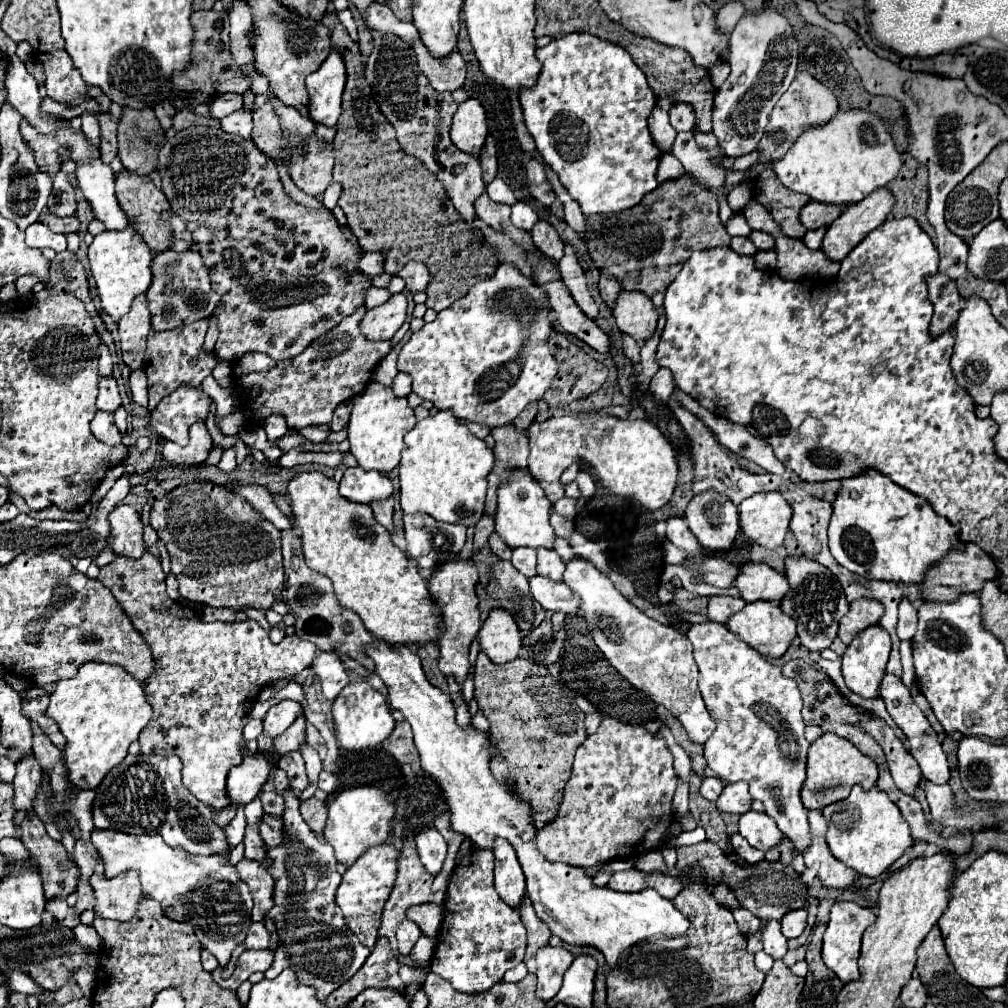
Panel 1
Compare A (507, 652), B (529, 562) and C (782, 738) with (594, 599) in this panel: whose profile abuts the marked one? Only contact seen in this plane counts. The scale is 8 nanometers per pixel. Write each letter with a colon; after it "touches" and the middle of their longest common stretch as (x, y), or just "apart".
A: apart
B: apart
C: touches (699, 689)

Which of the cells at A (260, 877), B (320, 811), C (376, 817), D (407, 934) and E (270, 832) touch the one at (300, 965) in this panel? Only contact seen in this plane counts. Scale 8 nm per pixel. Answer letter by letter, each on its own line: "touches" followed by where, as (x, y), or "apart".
A: touches (273, 889)
B: touches (308, 824)
C: touches (333, 850)
D: apart
E: touches (283, 832)

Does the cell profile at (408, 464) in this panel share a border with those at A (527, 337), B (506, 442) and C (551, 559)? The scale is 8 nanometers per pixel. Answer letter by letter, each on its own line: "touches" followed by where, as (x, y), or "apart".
A: touches (450, 411)
B: touches (487, 479)
C: apart

